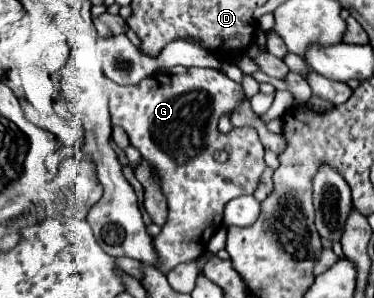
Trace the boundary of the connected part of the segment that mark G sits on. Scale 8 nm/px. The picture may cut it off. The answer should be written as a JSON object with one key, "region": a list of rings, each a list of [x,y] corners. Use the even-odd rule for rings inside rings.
{"region":[[[191,67],[185,73],[171,77],[147,77],[139,85],[115,85],[109,83],[109,107],[113,125],[125,129],[133,147],[137,147],[153,167],[153,175],[157,177],[161,191],[169,203],[167,223],[161,227],[161,233],[153,237],[155,253],[163,259],[163,273],[167,275],[173,267],[195,261],[203,255],[211,235],[221,227],[223,207],[227,201],[239,195],[253,195],[259,177],[265,169],[263,161],[263,145],[259,141],[259,133],[253,127],[235,127],[227,135],[217,131],[219,117],[235,111],[247,97],[243,93],[241,83],[229,79],[219,69],[203,69]],[[215,151],[227,151],[227,161],[219,163],[213,159]]]}

